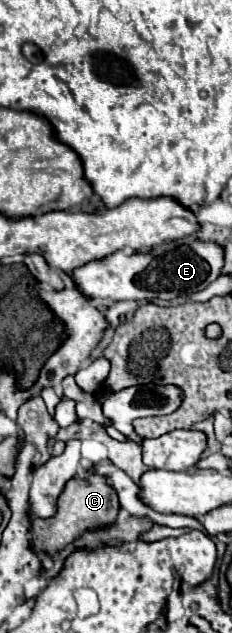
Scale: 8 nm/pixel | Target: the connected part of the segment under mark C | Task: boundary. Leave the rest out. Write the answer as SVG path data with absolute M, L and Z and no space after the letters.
M90 472L86 480L80 480L78 476L70 478L58 498L58 510L52 518L34 518L32 528L30 528L30 542L36 552L46 552L54 554L62 550L66 544L70 544L74 538L78 538L84 530L94 528L94 526L104 526L112 524L118 516L120 504L118 504L118 494L116 490L108 484L106 476L100 476L96 472Z

